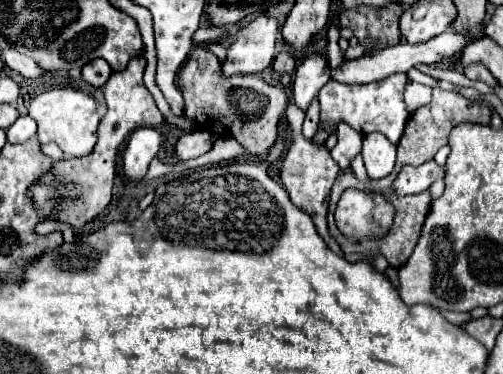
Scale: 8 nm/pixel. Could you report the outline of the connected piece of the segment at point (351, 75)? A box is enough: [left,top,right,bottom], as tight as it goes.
[330,30,470,84]

